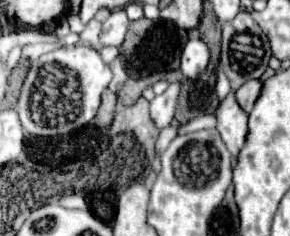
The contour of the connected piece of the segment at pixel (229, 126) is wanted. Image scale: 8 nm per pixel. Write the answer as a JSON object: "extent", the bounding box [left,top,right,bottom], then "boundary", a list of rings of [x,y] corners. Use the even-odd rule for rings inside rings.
{"extent":[217,89,249,167],"boundary":[[[233,89],[217,109],[217,131],[231,153],[231,165],[237,167],[237,155],[243,149],[249,133],[249,115],[237,103]]]}

